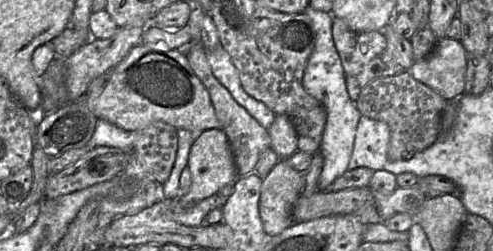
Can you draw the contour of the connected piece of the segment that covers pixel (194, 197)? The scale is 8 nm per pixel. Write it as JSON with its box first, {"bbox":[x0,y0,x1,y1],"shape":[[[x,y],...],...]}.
{"bbox":[178,128,237,208],"shape":[[[221,128],[206,129],[197,134],[189,152],[188,168],[192,175],[192,184],[186,194],[179,195],[178,203],[182,208],[190,208],[201,200],[214,195],[226,184],[235,182],[237,170],[232,149]]]}

